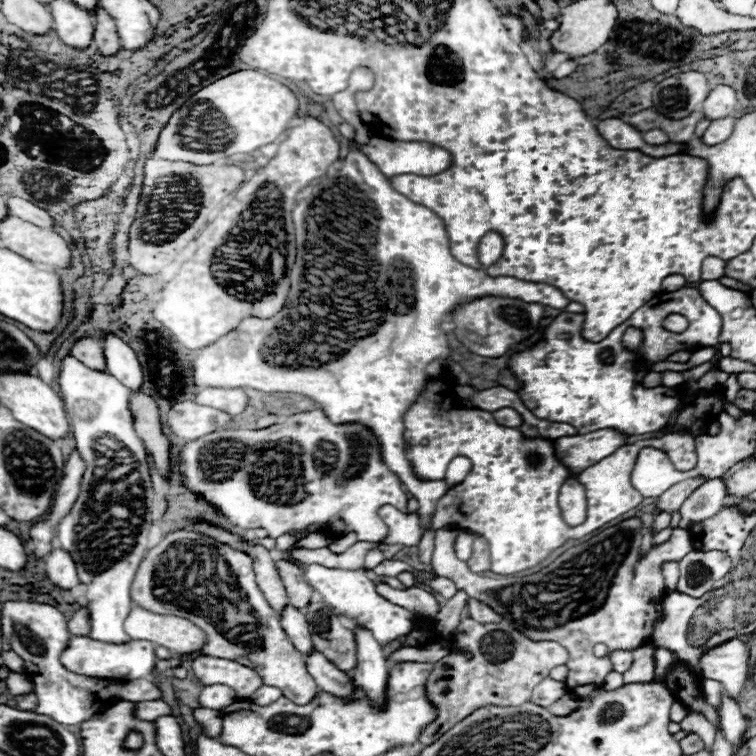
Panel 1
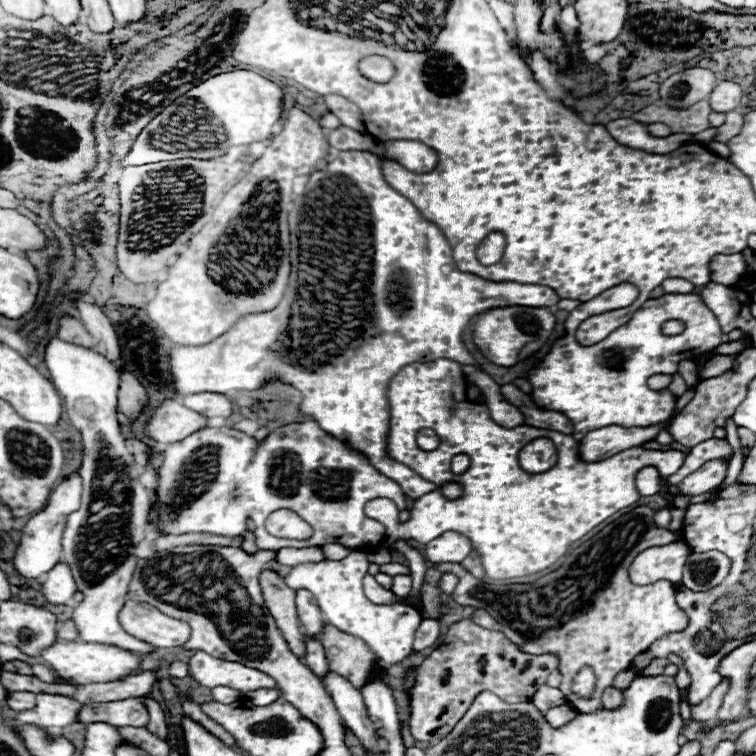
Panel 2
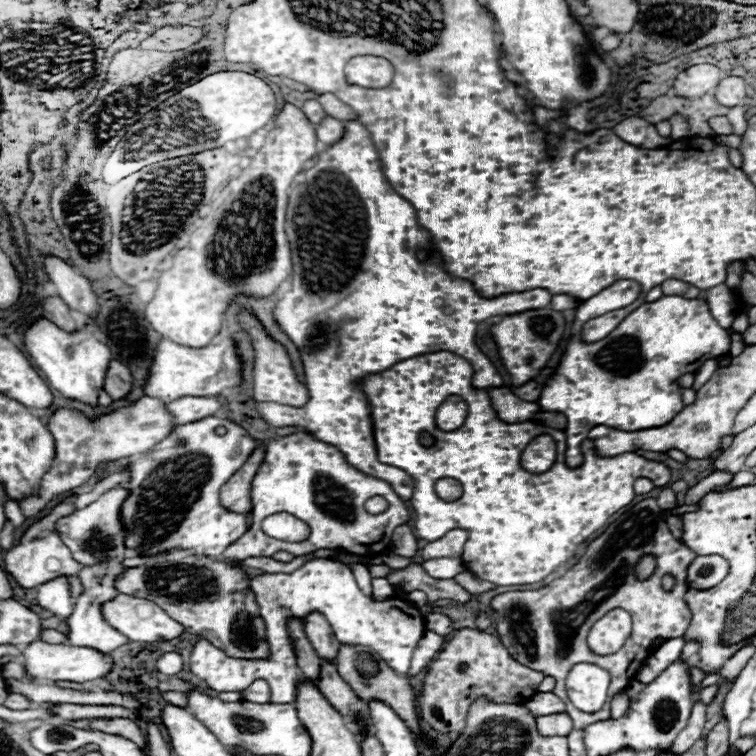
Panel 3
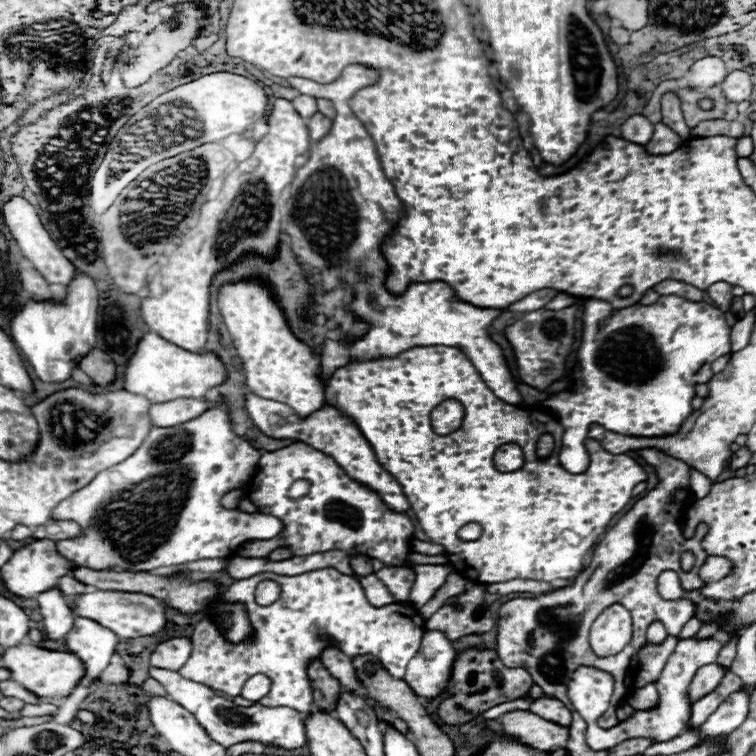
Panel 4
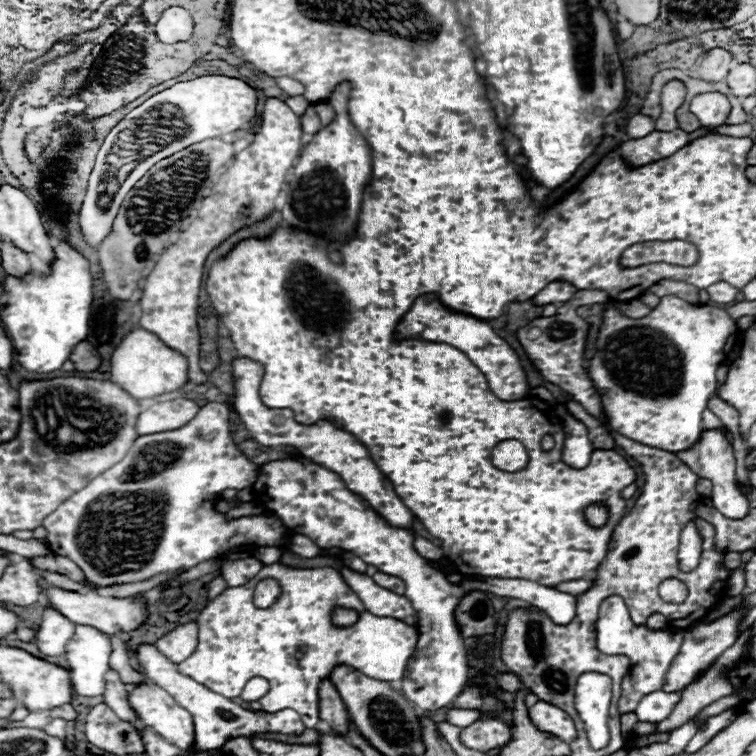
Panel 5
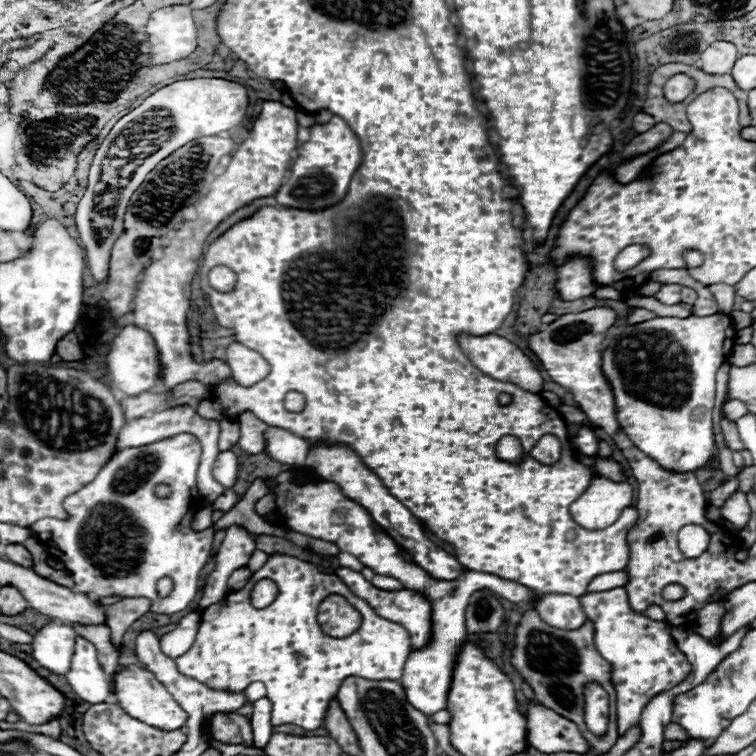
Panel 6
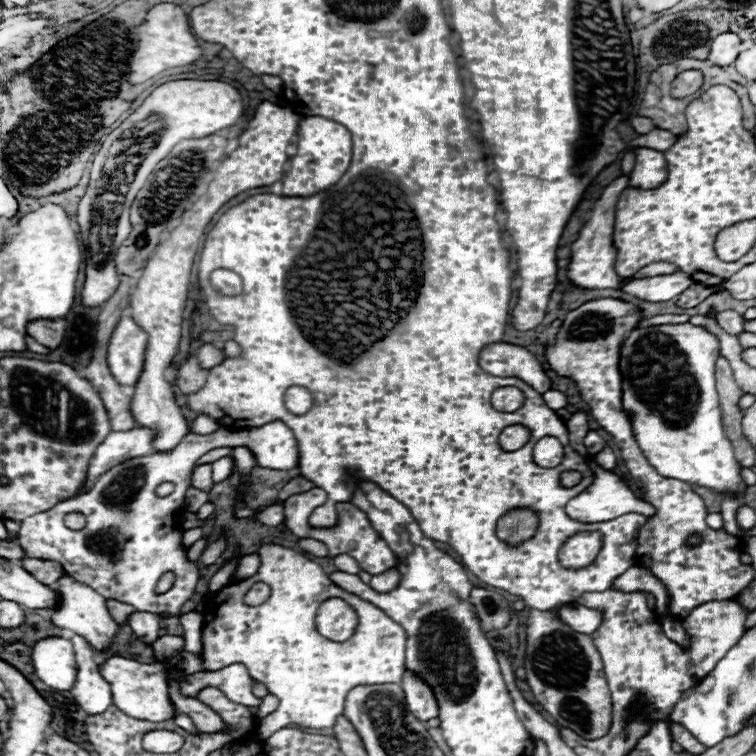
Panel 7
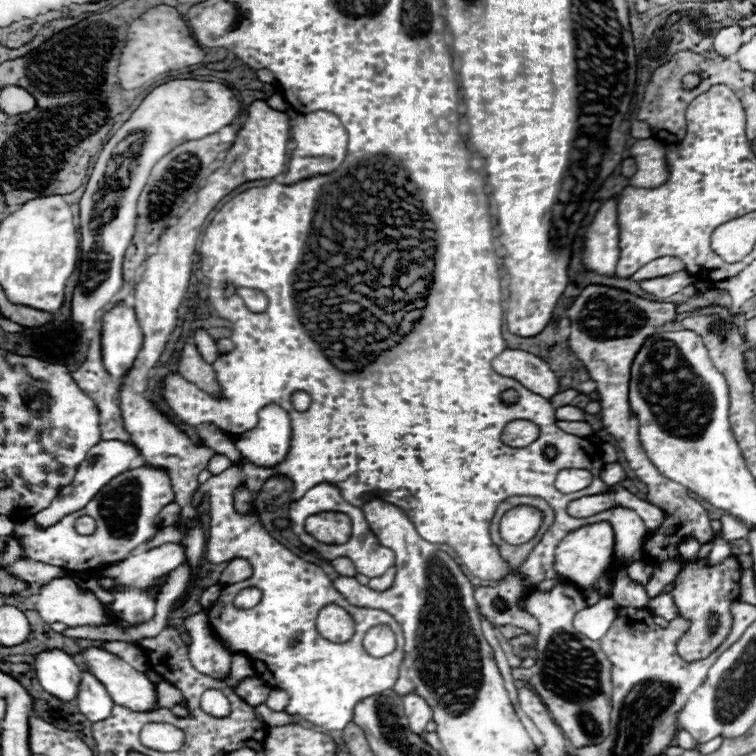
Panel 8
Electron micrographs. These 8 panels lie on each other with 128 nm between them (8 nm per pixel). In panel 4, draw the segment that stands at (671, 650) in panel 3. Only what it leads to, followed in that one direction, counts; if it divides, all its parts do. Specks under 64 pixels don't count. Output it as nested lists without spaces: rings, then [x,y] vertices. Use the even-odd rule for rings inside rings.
[[[693,617],[685,624],[684,628],[677,636],[678,639],[686,639],[695,636],[699,631],[701,624],[702,623],[700,622],[700,620],[698,620],[696,617]],[[646,684],[644,688],[634,688],[626,694],[626,702],[634,708],[634,710],[650,710],[652,706],[656,706],[658,702],[658,692],[656,692],[656,684]]]

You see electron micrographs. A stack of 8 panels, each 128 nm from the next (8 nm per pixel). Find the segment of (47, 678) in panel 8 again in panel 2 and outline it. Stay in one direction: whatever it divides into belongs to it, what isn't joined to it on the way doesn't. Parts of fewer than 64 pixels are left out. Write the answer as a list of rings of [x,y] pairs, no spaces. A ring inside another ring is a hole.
[[[58,562],[42,580],[42,594],[50,604],[66,604],[76,592],[72,570],[66,562]]]

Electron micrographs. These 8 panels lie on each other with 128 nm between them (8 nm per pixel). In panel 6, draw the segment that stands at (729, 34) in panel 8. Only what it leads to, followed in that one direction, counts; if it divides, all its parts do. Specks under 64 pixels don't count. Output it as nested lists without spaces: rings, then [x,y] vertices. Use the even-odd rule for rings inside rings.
[[[714,42],[712,46],[708,46],[708,50],[704,50],[700,58],[700,68],[706,74],[730,74],[736,58],[736,46],[732,46],[730,42]]]

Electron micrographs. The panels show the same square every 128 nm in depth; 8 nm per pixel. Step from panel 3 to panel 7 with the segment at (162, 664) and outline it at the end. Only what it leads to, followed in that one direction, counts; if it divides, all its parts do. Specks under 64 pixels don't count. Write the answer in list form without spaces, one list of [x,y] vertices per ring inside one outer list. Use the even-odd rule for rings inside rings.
[[[170,634],[160,636],[160,638],[152,644],[152,648],[154,648],[156,658],[168,660],[168,658],[176,656],[180,650],[184,650],[184,636],[170,636]]]

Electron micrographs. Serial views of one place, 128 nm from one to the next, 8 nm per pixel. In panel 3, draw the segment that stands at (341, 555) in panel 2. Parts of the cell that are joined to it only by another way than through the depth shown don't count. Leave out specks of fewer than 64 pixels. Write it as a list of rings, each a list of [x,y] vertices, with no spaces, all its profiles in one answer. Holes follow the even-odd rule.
[[[320,549],[308,555],[295,557],[289,563],[278,562],[272,557],[250,557],[239,561],[242,567],[258,568],[266,573],[290,573],[297,570],[302,564],[314,558],[328,558],[335,553],[332,549]]]

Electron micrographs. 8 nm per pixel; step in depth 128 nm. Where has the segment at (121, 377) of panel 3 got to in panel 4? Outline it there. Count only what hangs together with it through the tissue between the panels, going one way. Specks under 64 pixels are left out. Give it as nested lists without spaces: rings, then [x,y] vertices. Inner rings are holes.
[[[98,348],[92,350],[92,354],[84,358],[84,362],[80,362],[80,368],[100,386],[110,386],[116,378],[116,364],[108,354]]]

